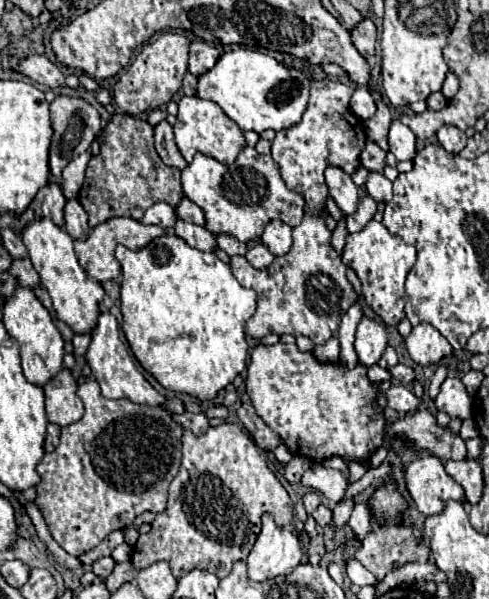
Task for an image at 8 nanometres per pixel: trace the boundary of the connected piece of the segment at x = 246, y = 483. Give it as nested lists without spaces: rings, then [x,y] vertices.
[[[222,423],[218,427],[210,427],[200,437],[186,429],[182,435],[182,465],[170,483],[168,507],[156,515],[150,533],[140,535],[136,541],[132,551],[132,565],[136,569],[146,569],[156,561],[166,561],[176,579],[190,573],[192,569],[208,569],[218,579],[222,579],[232,571],[236,561],[244,561],[248,557],[260,533],[260,517],[270,513],[278,527],[288,527],[294,517],[292,507],[294,503],[290,501],[276,475],[268,469],[262,450],[256,447],[240,423]]]

